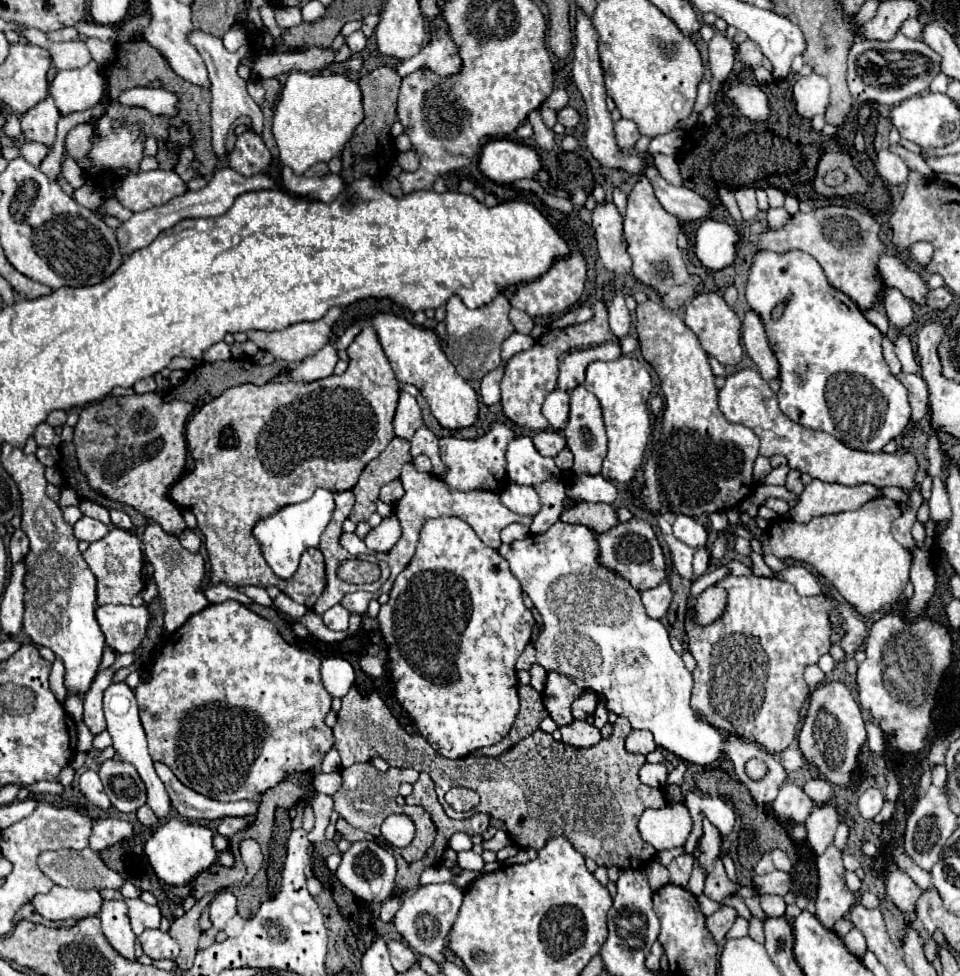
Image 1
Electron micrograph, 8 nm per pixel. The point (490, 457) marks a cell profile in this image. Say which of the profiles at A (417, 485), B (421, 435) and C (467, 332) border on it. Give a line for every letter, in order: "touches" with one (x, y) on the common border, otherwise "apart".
A: touches (463, 490)
B: touches (440, 457)
C: apart

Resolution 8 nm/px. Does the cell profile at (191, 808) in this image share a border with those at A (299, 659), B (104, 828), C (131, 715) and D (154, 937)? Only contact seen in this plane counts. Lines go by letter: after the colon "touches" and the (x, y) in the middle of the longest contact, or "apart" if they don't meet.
A: touches (197, 791)
B: apart
C: touches (163, 784)
D: apart

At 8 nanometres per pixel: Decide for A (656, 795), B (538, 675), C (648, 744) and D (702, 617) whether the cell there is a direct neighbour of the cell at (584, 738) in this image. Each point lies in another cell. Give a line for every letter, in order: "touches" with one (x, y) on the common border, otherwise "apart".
A: touches (581, 747)
B: apart
C: apart
D: apart

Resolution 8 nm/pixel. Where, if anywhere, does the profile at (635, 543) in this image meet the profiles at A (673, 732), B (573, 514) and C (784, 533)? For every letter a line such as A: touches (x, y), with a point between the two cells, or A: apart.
A: touches (612, 569)
B: touches (608, 529)
C: apart

